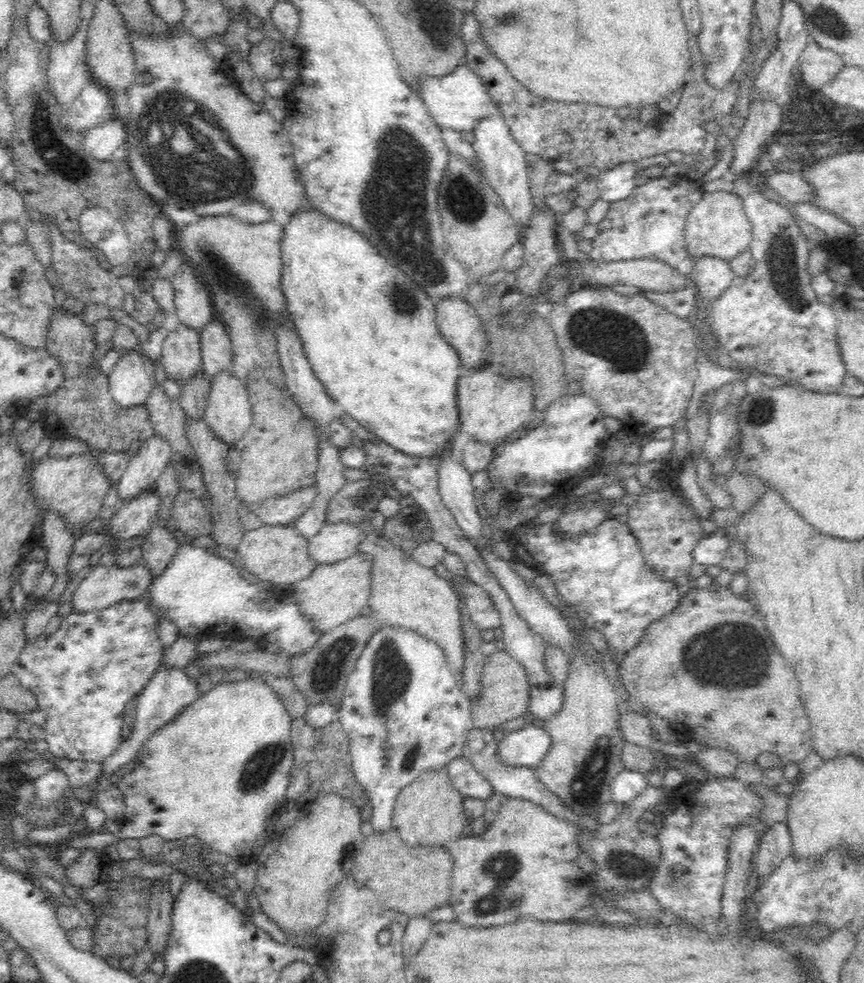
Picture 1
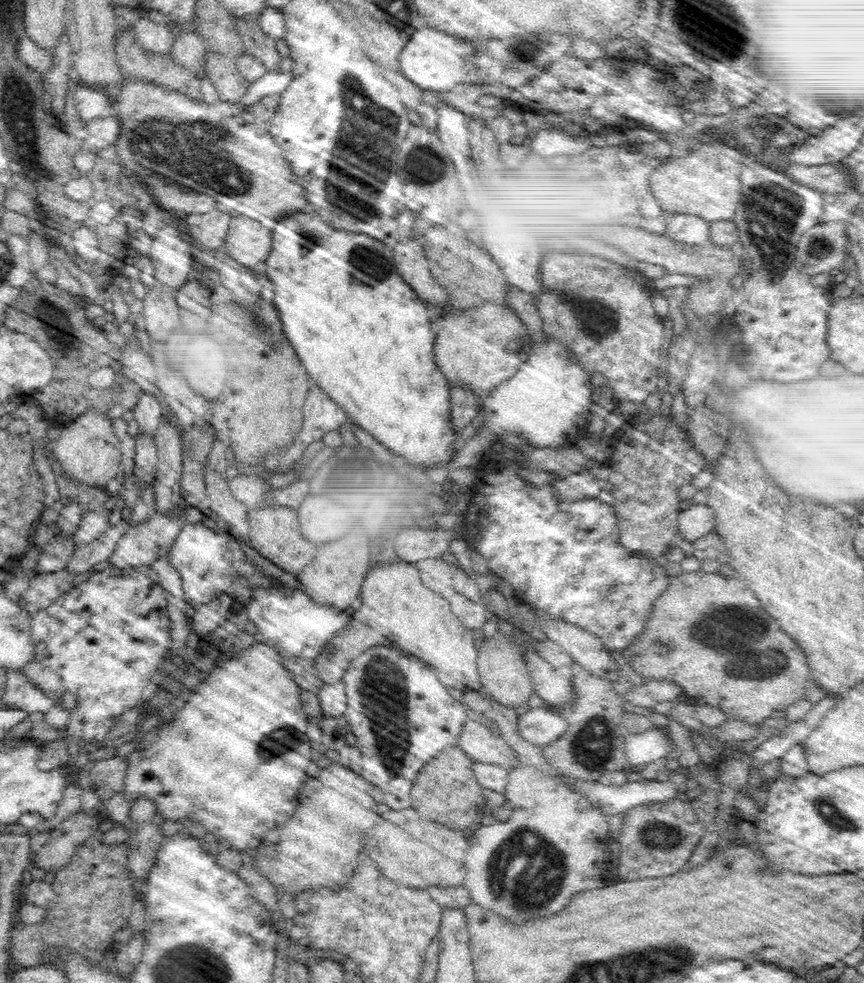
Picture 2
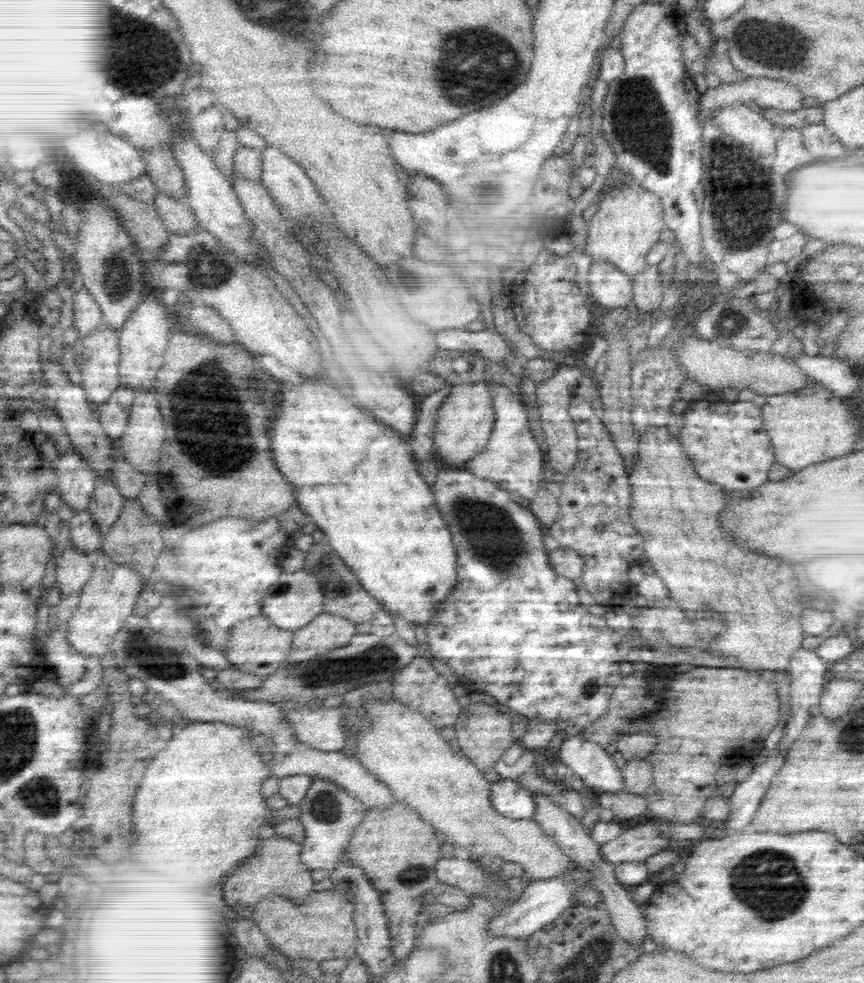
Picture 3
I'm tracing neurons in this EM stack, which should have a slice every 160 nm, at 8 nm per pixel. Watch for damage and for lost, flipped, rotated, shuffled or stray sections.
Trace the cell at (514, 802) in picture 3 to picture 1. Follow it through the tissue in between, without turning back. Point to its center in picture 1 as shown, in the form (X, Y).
(526, 747)

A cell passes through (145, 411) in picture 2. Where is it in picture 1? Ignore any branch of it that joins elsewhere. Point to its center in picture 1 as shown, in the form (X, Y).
(153, 455)

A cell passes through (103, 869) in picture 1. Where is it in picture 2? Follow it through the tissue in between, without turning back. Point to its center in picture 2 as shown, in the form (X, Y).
(77, 827)

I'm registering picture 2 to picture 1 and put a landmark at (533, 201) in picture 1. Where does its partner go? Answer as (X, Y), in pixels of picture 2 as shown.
(478, 155)

